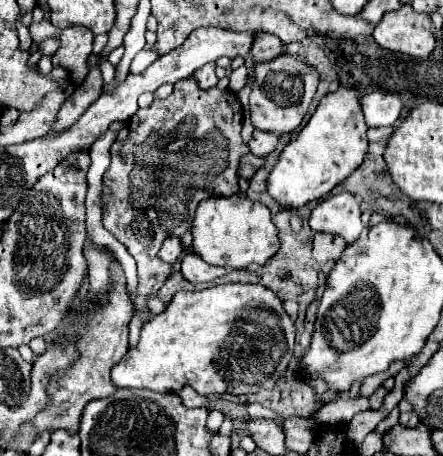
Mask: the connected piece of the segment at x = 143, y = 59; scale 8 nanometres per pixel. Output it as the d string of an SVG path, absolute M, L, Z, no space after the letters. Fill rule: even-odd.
M150 49L150 51L140 51L134 59L132 59L132 63L130 63L130 73L132 75L138 75L138 73L142 73L152 61L156 61L158 59L158 55Z

